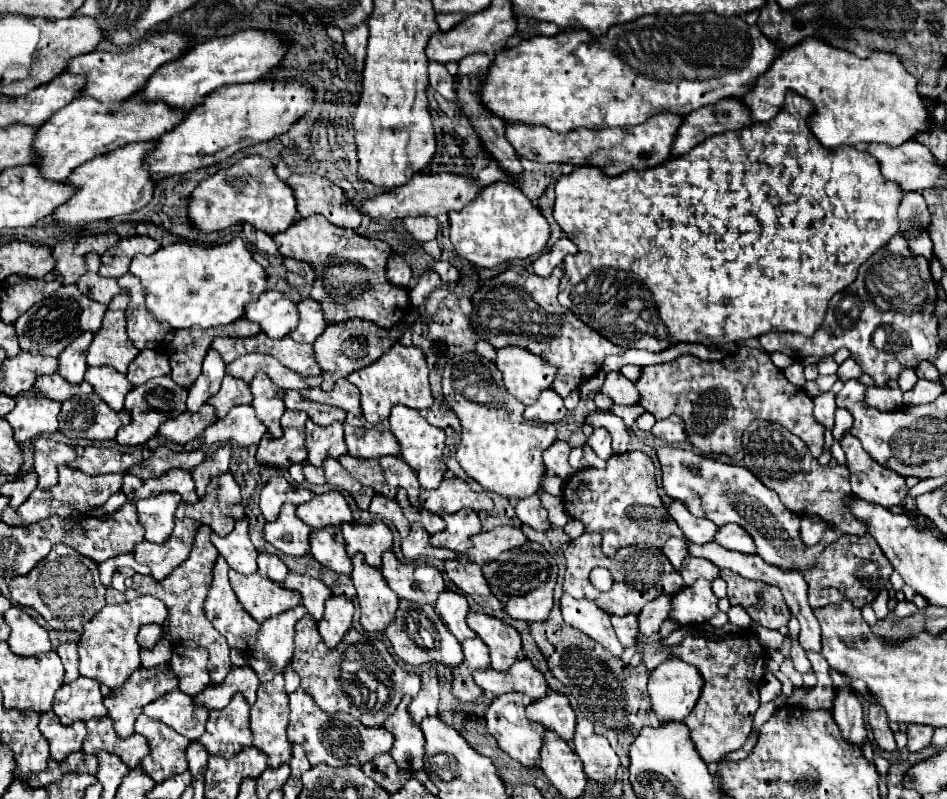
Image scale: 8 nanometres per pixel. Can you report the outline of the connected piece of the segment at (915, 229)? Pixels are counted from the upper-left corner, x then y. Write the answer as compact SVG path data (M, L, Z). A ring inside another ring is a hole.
M906 191L902 197L902 203L898 207L898 219L900 219L900 235L906 241L912 241L914 237L920 237L930 227L930 211L922 197L922 193Z

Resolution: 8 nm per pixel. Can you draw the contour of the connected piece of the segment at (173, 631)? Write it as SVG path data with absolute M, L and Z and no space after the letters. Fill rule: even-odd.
M202 525L198 529L190 557L180 567L176 567L164 581L156 581L150 575L138 575L136 573L132 577L132 587L128 587L124 593L116 591L114 587L108 587L106 603L122 603L124 599L132 599L132 597L140 597L140 595L152 595L152 597L164 601L166 607L170 609L170 625L168 625L168 635L164 635L164 639L168 639L172 645L206 647L208 653L210 653L210 661L208 661L210 679L214 683L220 683L228 675L232 663L230 663L230 655L228 655L230 653L228 643L224 641L224 637L220 633L216 633L216 629L212 629L210 621L204 615L204 601L206 601L206 595L208 595L208 587L212 585L214 563L218 559L216 547L210 541L210 533L212 533L212 529L208 525Z

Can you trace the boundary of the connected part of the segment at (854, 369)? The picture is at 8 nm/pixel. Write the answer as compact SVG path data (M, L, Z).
M848 359L838 367L836 375L840 381L850 381L850 379L858 379L862 375L862 369L860 369L860 365L856 365L854 359Z

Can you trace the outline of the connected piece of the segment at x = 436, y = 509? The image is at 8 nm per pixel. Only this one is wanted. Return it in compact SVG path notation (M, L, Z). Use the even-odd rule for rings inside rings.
M442 479L440 487L434 491L422 489L420 505L436 515L458 513L460 509L492 509L494 503L486 493L474 493L462 479Z

